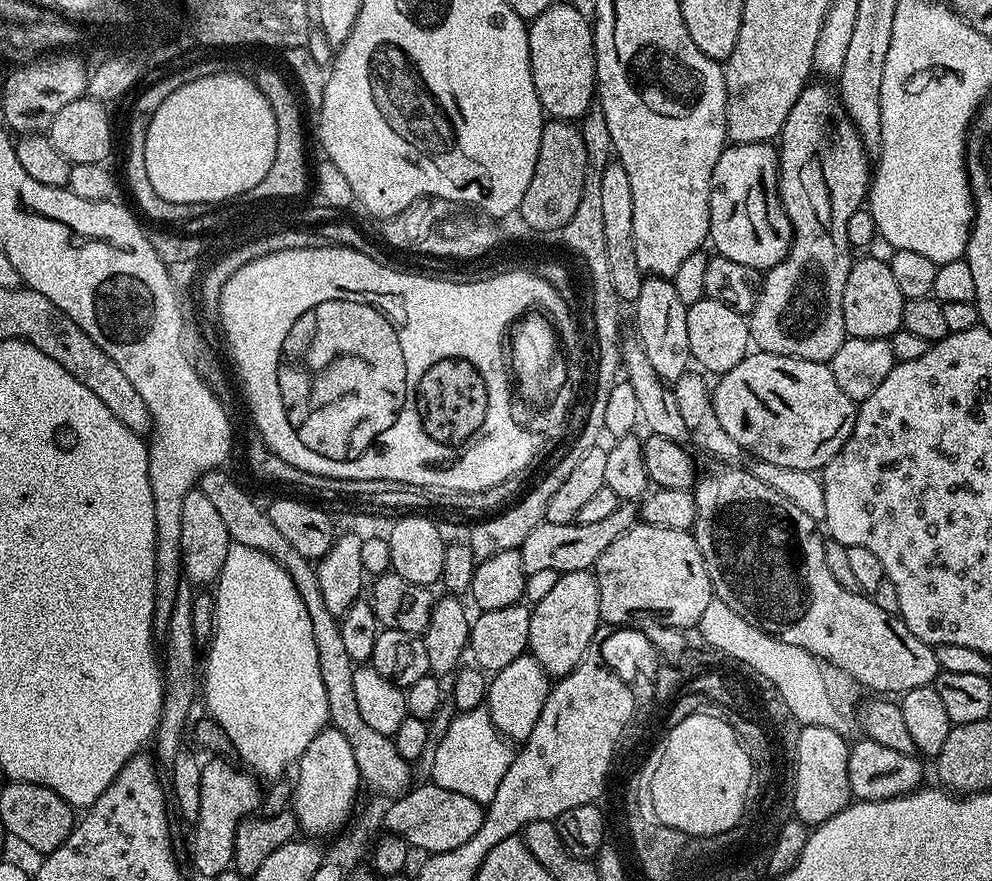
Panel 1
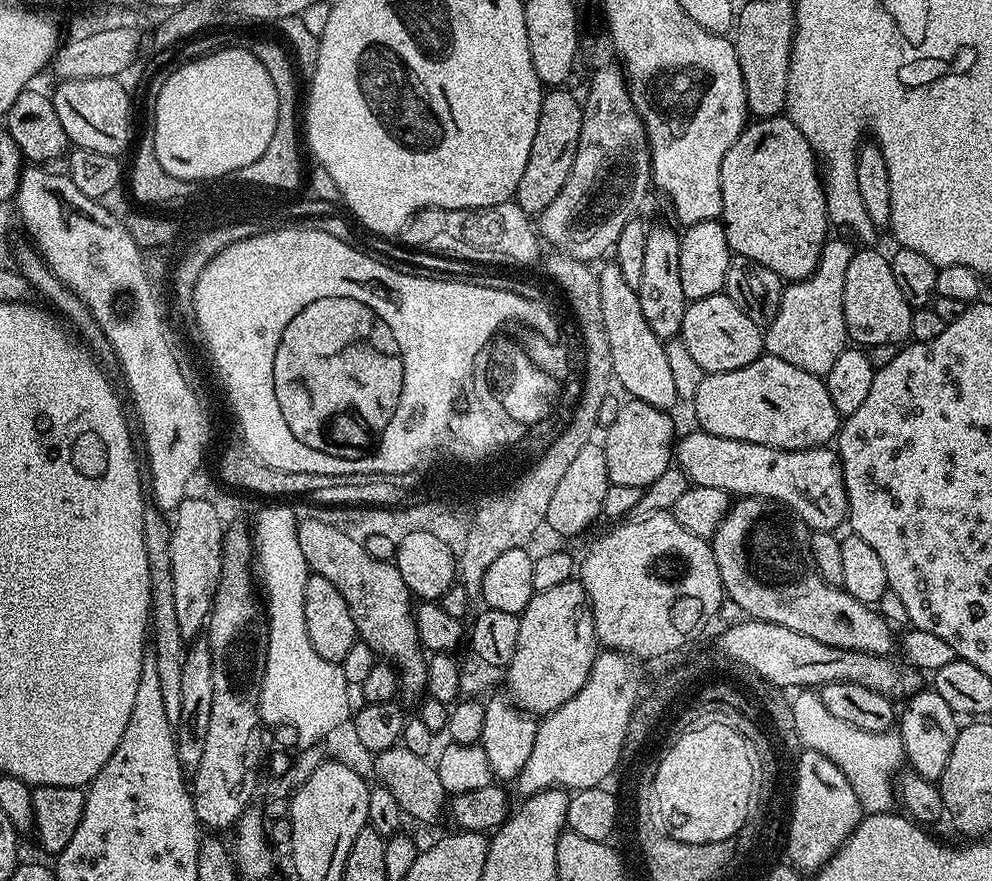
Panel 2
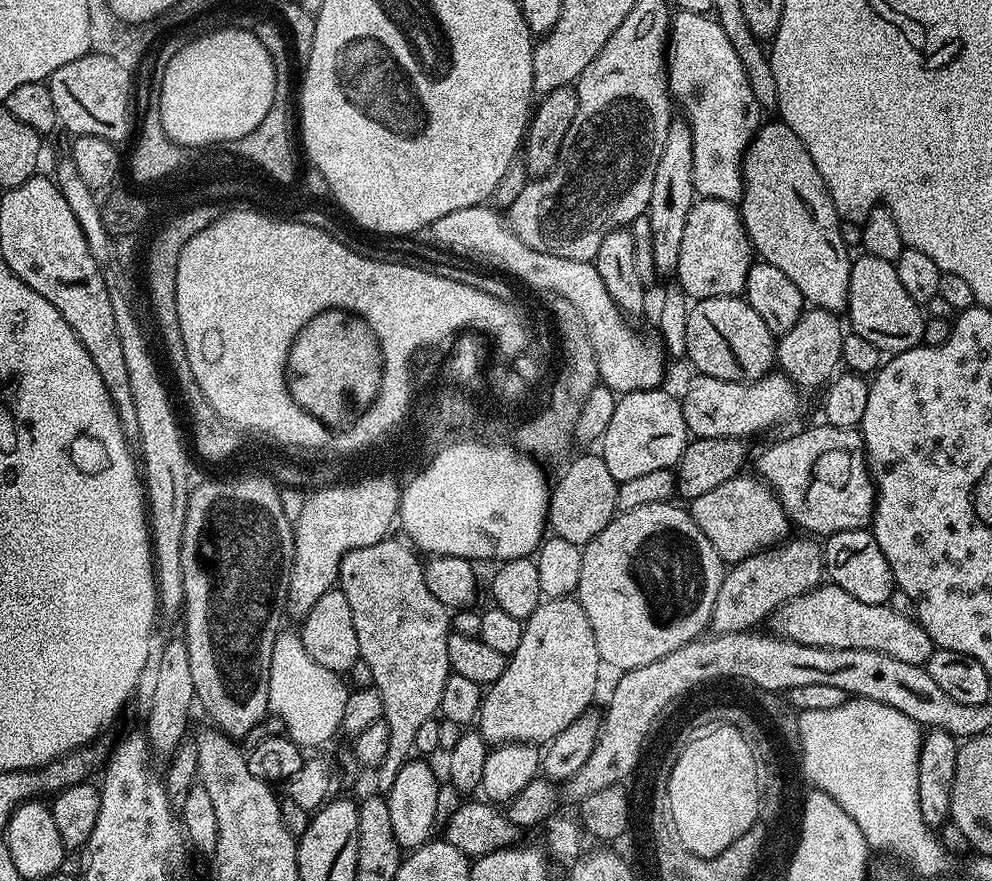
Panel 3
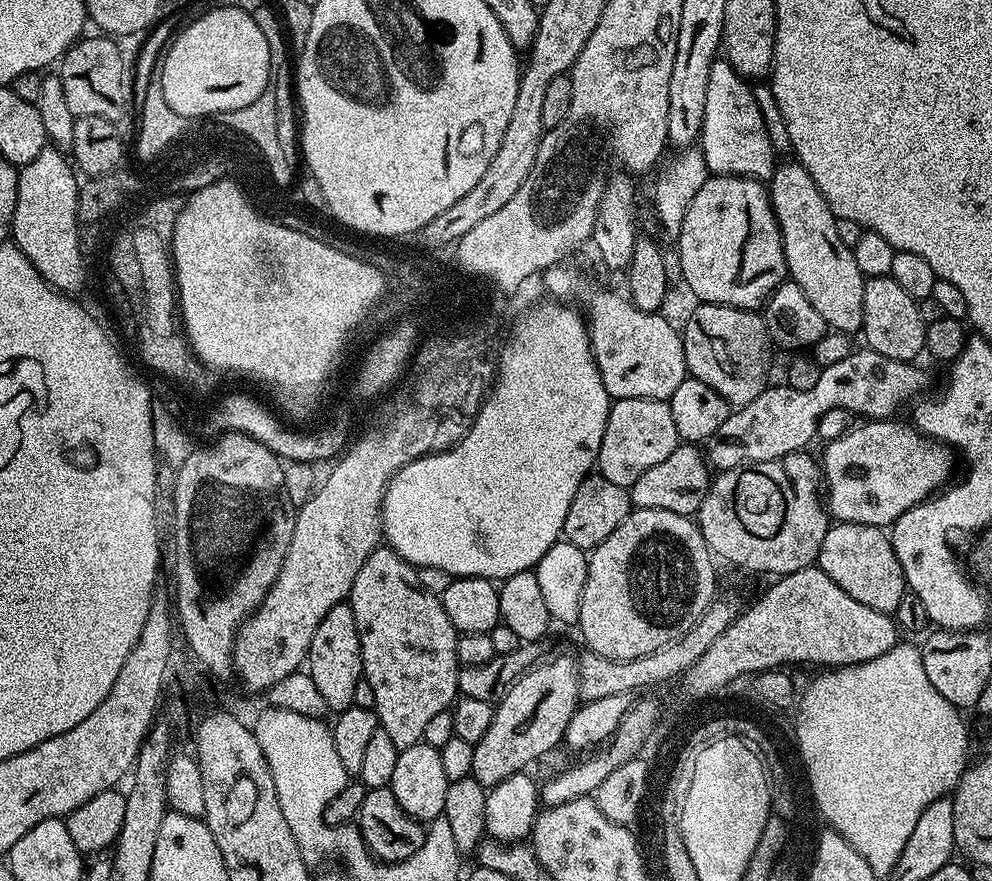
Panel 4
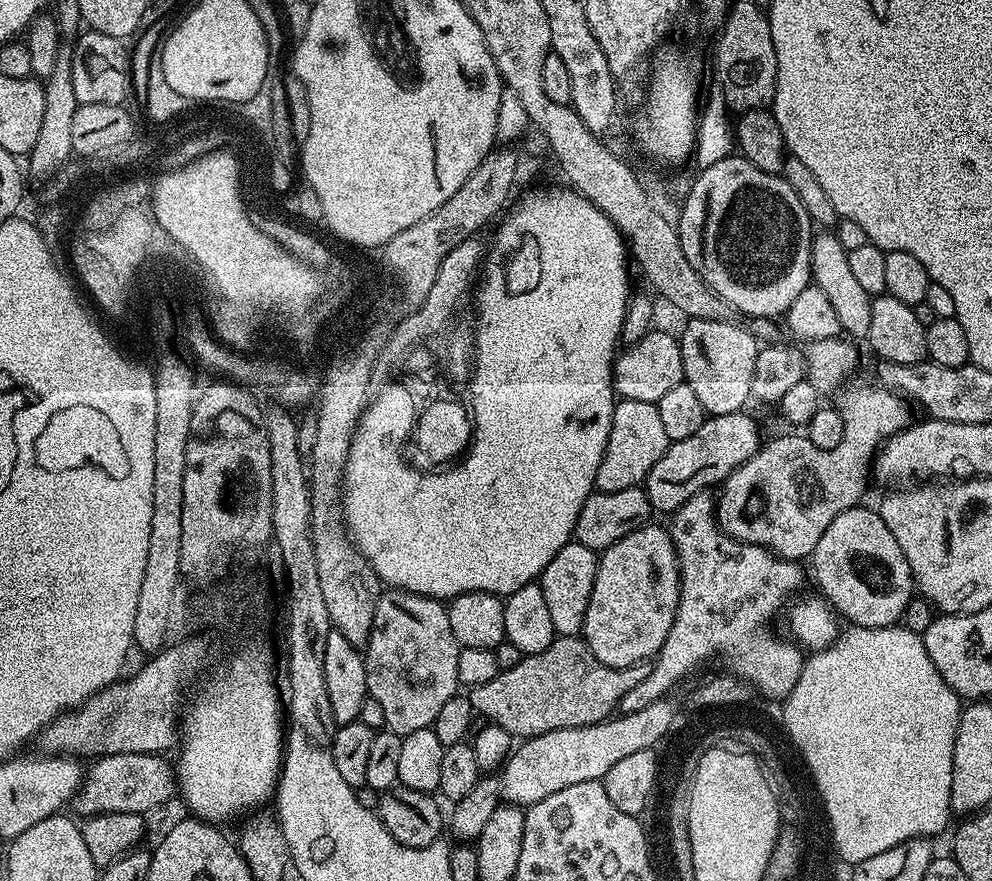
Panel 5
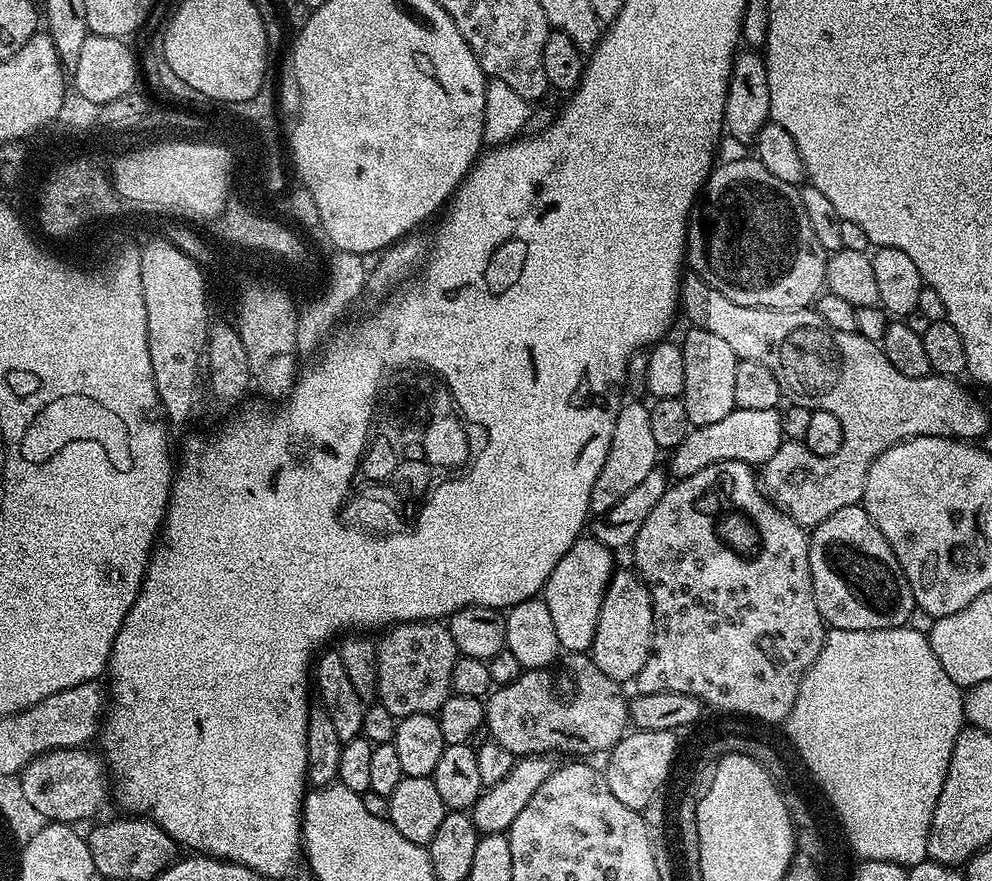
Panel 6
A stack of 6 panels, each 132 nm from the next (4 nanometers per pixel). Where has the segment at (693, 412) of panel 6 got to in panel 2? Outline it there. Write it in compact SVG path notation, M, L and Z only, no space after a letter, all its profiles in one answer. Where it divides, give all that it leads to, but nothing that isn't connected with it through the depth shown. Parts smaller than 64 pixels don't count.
M723 294L693 300L684 309L679 339L706 374L750 366L764 352L764 332Z

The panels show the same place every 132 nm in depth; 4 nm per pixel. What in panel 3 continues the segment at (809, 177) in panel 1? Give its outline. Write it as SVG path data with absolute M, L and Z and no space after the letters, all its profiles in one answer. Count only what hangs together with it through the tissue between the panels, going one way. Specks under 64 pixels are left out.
M809 307L800 315L798 322L794 322L794 326L790 326L790 330L777 339L776 364L797 389L823 389L837 375L842 364L842 342L846 335L845 329L840 329L840 320L837 313Z

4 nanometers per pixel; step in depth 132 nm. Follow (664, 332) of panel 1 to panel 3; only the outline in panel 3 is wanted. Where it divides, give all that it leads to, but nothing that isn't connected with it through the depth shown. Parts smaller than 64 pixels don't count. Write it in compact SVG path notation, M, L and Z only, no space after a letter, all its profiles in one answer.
M674 118L670 130L666 130L666 146L662 146L662 158L658 158L658 170L654 170L654 190L650 190L650 202L646 215L650 218L650 234L654 246L654 266L657 273L675 273L678 254L682 250L682 234L686 230L686 218L690 214L696 191L692 185L694 174L694 142L687 119Z

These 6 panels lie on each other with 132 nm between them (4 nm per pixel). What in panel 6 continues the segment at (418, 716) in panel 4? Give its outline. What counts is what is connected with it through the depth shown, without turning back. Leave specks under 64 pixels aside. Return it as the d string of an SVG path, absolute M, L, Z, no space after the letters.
M411 620L408 624L391 625L384 634L384 637L379 637L376 645L378 654L376 694L379 704L386 706L386 710L390 710L390 714L394 714L397 718L410 714L430 716L439 713L442 702L446 702L446 698L453 691L452 671L458 659L454 638L450 638L447 623L439 620Z

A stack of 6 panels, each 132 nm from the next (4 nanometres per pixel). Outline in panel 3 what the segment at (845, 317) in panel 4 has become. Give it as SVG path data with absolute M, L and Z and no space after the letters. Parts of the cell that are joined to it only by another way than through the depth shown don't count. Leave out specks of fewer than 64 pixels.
M773 118L772 121L761 123L760 129L754 134L754 138L750 142L750 146L744 155L744 194L738 201L740 217L744 223L744 229L748 235L748 241L752 243L755 255L761 261L770 266L778 266L778 270L782 270L782 274L786 274L786 278L790 278L790 282L794 282L794 286L798 286L798 290L802 290L805 301L811 307L824 308L828 312L837 314L843 313L848 306L848 291L850 290L850 270L852 269L853 257L850 250L842 242L842 234L840 233L840 215L836 213L834 202L828 193L826 182L822 178L822 174L818 174L818 166L814 166L814 158L810 158L810 154L806 150L806 146L802 146L802 138L798 138L798 134L794 134L794 130L790 130L790 126L786 126L784 121L779 118Z

